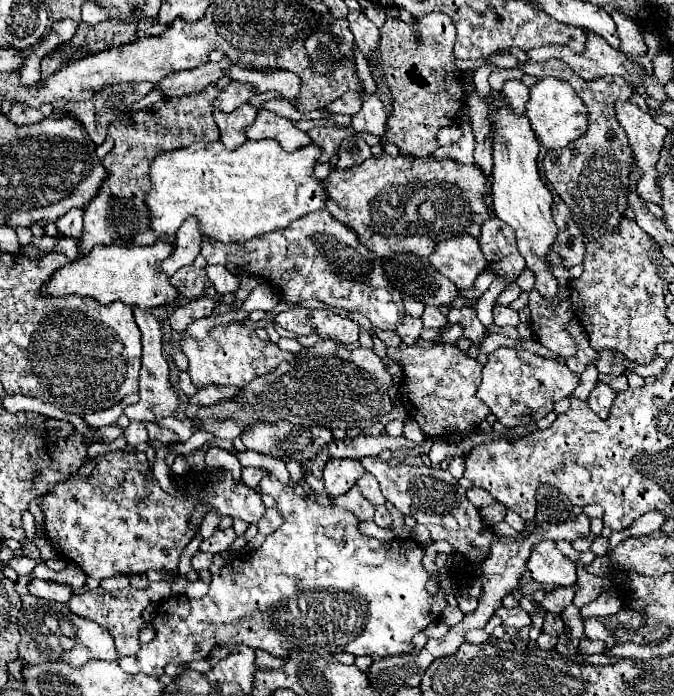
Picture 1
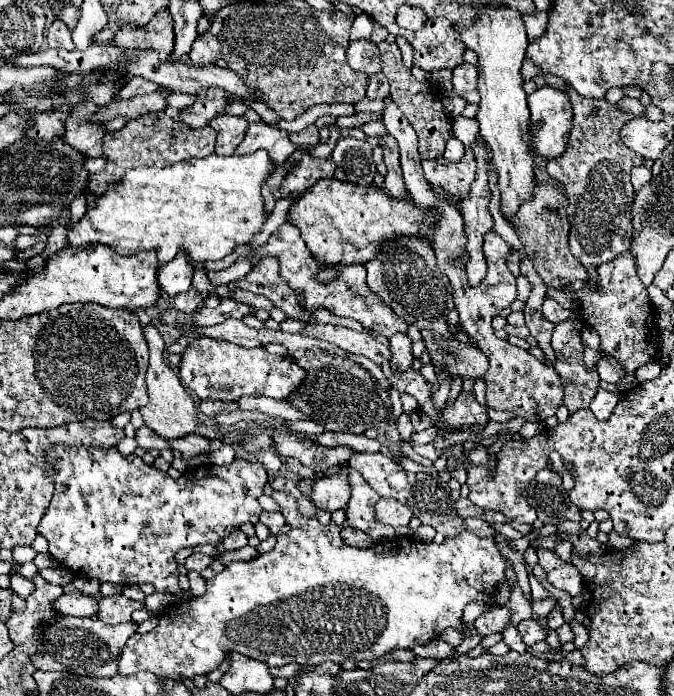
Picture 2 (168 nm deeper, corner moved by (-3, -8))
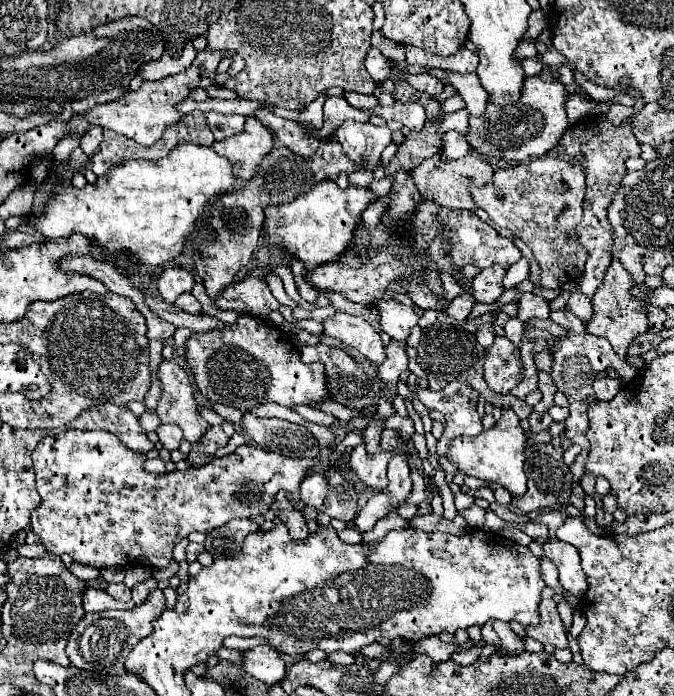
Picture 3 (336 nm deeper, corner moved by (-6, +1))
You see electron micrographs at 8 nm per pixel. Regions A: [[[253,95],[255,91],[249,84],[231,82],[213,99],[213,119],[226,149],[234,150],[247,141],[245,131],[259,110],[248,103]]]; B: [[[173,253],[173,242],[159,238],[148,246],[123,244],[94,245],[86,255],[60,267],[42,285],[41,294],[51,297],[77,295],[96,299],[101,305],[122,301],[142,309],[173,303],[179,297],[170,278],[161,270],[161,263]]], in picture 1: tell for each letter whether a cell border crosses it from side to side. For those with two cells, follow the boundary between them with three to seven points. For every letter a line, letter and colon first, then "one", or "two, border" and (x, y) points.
A: two, border (247, 102), (240, 104), (230, 112), (213, 110)
B: one

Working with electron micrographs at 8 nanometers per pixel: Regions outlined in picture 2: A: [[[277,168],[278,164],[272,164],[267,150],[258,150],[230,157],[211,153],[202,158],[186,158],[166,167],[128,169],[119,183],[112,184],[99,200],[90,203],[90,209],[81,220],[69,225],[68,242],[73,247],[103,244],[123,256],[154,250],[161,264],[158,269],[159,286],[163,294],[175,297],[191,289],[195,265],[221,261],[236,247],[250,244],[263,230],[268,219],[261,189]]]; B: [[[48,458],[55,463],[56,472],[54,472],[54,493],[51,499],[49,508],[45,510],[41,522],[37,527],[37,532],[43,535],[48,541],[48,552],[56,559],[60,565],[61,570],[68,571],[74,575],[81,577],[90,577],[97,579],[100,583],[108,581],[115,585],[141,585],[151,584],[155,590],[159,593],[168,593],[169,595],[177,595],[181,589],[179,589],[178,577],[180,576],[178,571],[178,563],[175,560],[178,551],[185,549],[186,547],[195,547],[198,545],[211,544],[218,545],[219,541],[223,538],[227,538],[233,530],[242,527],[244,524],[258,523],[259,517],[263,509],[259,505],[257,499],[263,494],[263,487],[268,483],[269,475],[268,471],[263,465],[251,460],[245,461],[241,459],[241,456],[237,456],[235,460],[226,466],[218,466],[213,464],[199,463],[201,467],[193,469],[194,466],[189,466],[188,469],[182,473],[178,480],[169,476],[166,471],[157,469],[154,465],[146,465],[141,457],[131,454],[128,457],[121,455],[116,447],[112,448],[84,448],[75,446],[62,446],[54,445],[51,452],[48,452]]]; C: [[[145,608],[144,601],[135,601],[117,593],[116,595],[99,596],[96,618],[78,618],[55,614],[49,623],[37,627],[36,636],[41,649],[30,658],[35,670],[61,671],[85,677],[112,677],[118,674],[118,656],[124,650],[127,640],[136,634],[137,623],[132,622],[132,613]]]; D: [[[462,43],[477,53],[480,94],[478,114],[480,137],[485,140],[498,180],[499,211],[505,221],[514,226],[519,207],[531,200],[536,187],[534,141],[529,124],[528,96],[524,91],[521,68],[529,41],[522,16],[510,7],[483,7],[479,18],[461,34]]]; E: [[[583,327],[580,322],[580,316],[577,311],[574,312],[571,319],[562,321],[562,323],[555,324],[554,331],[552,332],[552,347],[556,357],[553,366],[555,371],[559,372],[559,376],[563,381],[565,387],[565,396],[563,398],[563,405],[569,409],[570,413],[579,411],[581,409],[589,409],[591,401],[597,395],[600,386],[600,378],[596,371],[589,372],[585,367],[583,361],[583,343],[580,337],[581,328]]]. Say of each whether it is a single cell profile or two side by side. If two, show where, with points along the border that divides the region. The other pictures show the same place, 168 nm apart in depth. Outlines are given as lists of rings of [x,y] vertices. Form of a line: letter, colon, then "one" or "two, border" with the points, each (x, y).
A: two, border (161, 265), (180, 251), (183, 251), (194, 265)
B: one
C: two, border (96, 618), (114, 625), (131, 622)
D: one
E: one

